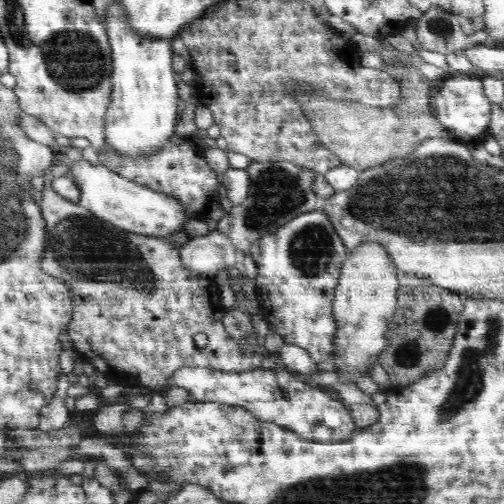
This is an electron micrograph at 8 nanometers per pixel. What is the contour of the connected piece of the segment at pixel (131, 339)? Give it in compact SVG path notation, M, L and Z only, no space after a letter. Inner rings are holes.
M49 171L43 174L43 196L39 206L42 217L44 217L44 221L46 221L46 250L44 250L44 256L42 256L42 260L40 260L40 269L64 281L68 289L70 289L73 309L67 333L70 335L71 342L76 352L80 355L80 358L93 364L94 368L103 372L109 381L122 384L124 387L142 386L151 387L153 390L162 389L164 384L166 384L166 380L175 373L175 370L183 366L210 367L211 369L228 372L244 372L247 370L260 369L263 363L262 355L251 355L249 351L244 350L242 343L230 337L228 331L226 331L226 327L222 324L222 319L227 309L220 305L220 289L214 282L214 276L196 273L184 267L179 250L176 249L170 241L166 241L165 237L147 237L122 230L120 227L110 225L104 220L100 220L92 211L88 210L86 207L80 206L79 202L70 201L56 194L56 192L52 190L53 179L52 173ZM196 334L206 334L208 344L206 344L204 348L199 348L196 345L194 341L194 336L196 336Z

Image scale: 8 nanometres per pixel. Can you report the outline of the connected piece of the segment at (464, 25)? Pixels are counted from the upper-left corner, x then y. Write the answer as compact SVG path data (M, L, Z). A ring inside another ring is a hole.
M432 6L416 22L416 36L424 50L449 55L490 43L484 16L464 17Z

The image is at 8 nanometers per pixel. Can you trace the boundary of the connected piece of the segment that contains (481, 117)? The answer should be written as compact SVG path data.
M458 73L446 76L435 93L436 112L439 123L453 136L468 146L478 144L482 134L489 131L491 102L485 96L483 83L475 74Z

